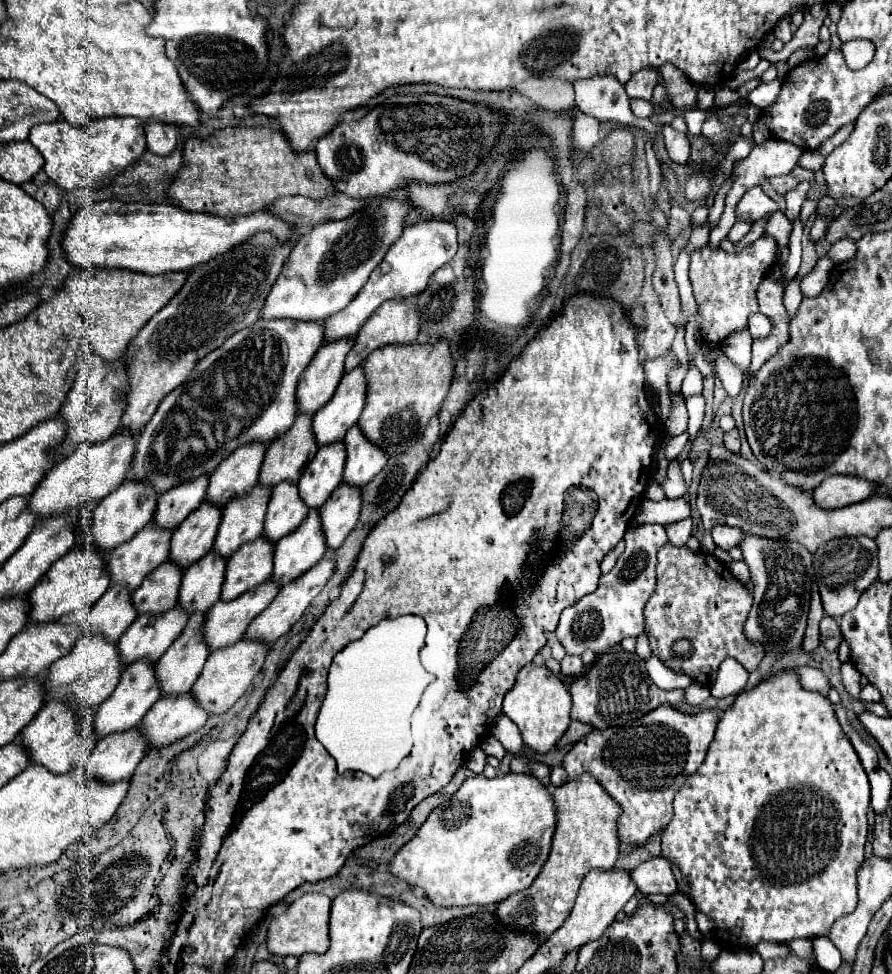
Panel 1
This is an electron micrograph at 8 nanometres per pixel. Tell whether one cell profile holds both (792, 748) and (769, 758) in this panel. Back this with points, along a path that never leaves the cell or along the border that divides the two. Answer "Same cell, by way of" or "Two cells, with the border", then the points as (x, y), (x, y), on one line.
Same cell, by way of (782, 758)

